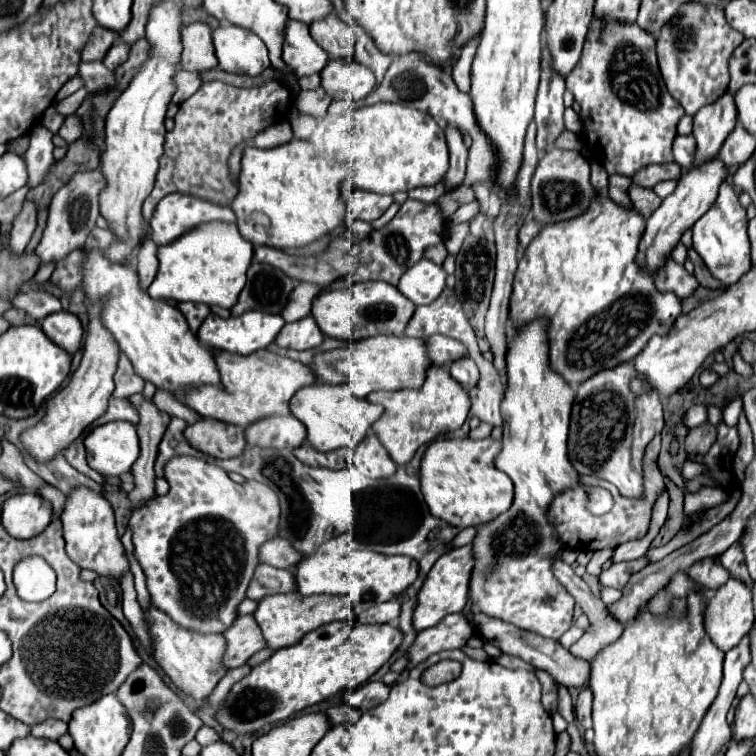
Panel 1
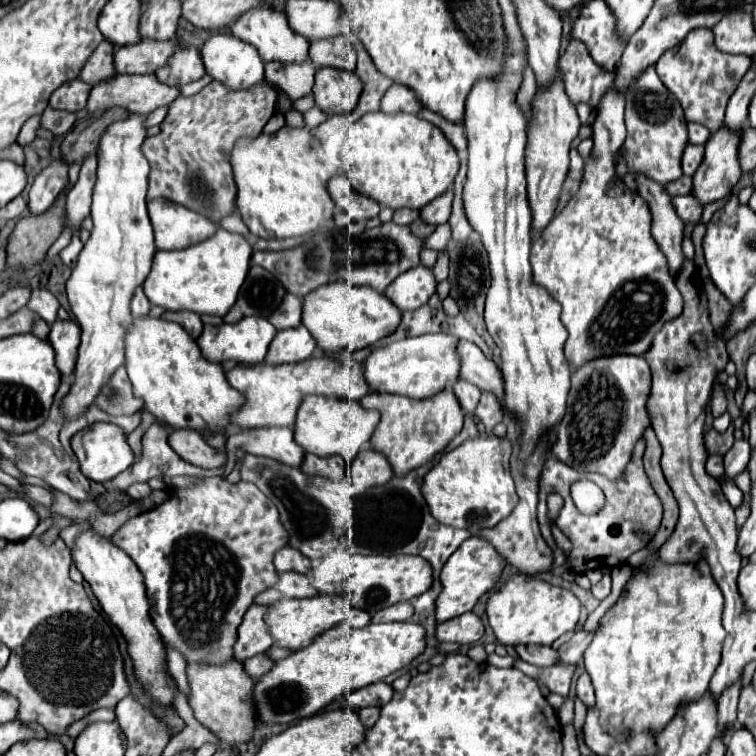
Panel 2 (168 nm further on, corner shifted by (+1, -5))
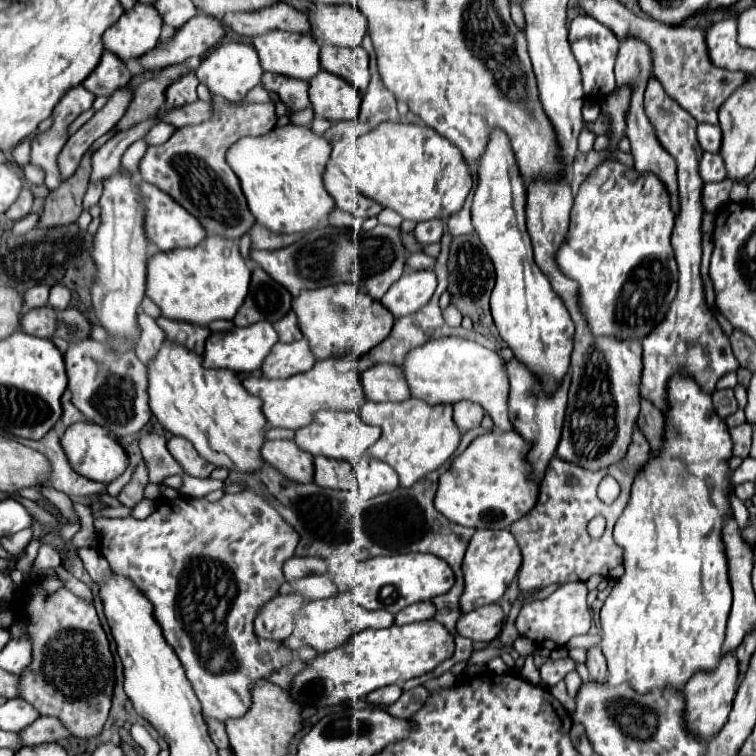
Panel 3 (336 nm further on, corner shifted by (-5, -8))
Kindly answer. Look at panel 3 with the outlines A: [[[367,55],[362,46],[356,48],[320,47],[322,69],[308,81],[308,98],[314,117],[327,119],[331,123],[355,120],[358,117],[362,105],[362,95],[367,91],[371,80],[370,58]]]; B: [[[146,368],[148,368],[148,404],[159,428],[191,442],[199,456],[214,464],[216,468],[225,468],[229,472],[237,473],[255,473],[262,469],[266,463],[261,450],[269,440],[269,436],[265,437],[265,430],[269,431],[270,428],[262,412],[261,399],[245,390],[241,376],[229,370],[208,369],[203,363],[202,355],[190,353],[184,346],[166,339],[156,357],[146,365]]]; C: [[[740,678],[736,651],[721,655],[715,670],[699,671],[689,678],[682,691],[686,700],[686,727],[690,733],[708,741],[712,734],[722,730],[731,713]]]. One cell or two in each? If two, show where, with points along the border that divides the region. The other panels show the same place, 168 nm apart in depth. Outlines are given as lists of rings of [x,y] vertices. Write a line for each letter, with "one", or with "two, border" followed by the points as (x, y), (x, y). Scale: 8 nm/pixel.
A: two, border (321, 69), (343, 77), (361, 95)
B: one
C: one

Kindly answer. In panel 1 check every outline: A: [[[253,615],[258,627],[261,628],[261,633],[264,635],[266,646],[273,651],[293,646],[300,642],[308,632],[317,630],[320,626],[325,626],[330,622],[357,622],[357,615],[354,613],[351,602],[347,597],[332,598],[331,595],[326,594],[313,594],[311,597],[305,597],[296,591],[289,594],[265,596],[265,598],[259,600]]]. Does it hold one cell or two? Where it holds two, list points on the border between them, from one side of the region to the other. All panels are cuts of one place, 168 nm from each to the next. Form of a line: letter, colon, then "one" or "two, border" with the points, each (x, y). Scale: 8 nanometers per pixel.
A: one

